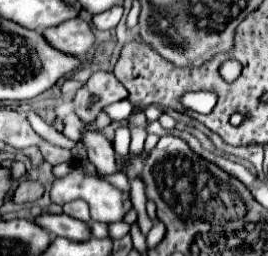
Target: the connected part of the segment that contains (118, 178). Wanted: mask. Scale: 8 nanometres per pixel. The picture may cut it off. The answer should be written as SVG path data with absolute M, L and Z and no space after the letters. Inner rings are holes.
M113 173L113 175L99 175L103 181L107 181L107 183L111 183L111 185L115 185L115 187L119 187L119 189L123 189L123 191L129 191L129 181L127 181L127 177L123 175L123 173Z

